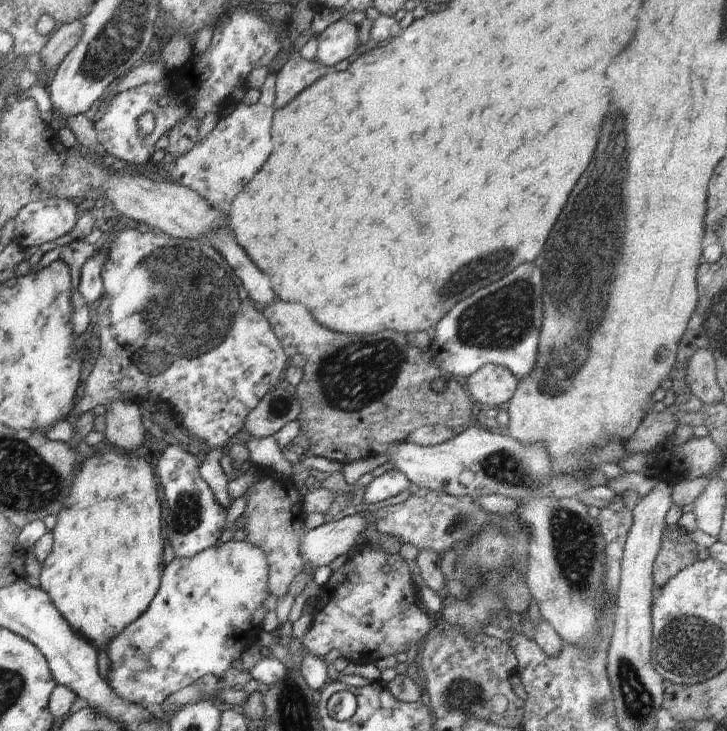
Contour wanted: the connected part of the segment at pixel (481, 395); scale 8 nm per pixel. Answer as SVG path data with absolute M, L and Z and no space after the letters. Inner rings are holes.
M495 364L481 366L464 381L476 405L484 402L495 407L508 402L520 383L508 368Z

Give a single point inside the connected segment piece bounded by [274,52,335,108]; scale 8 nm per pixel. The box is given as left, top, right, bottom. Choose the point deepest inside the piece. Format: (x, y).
(297, 73)

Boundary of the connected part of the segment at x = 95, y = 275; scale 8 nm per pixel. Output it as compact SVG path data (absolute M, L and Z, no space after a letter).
M108 248L102 251L96 251L92 258L84 262L81 270L80 294L84 302L92 309L103 294L103 280L101 277L102 264L108 258Z

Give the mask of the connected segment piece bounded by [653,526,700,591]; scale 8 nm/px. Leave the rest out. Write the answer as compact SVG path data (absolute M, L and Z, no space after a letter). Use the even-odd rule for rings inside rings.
M675 526L671 531L662 535L661 547L653 566L653 581L657 591L668 582L670 578L674 578L680 570L687 567L693 562L698 561L699 544L695 543L684 528Z

